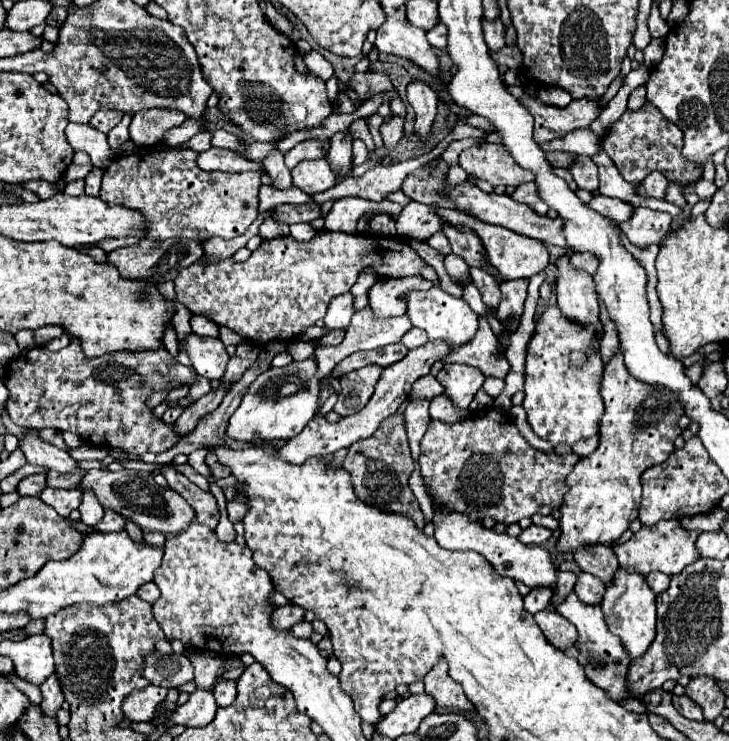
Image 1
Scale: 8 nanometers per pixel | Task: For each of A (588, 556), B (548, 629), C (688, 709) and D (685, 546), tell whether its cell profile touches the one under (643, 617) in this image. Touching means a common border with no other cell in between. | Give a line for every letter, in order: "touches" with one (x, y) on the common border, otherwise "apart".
A: touches (614, 579)
B: apart
C: apart
D: touches (632, 572)

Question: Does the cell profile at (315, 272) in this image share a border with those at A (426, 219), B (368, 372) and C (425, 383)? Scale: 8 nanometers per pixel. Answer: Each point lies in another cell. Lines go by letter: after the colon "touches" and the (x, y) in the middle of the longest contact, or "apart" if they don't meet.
A: touches (402, 237)
B: apart
C: apart

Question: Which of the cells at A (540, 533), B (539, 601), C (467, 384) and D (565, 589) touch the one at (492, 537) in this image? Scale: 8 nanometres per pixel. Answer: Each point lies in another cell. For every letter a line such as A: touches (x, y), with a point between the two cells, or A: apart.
A: touches (527, 544)
B: touches (543, 586)
C: apart
D: touches (556, 579)

